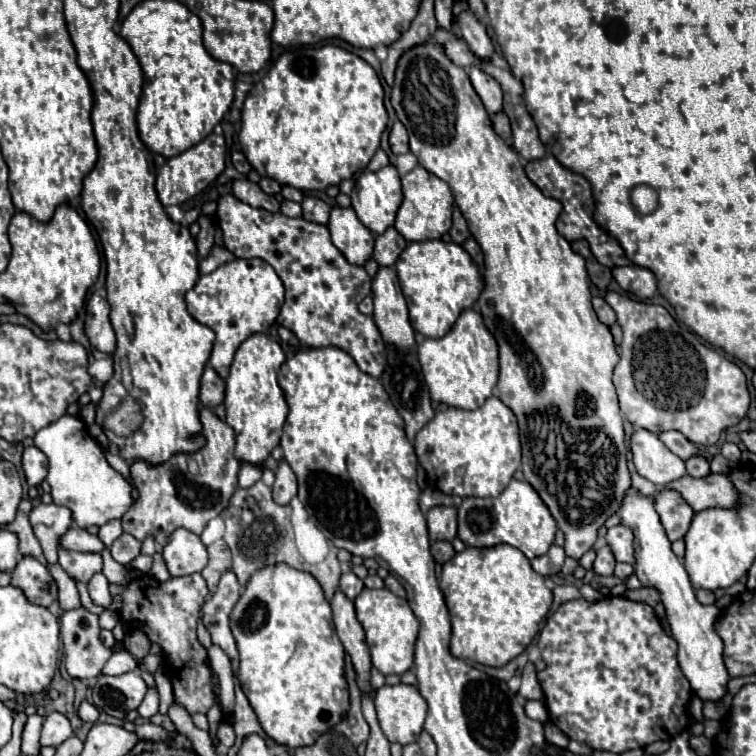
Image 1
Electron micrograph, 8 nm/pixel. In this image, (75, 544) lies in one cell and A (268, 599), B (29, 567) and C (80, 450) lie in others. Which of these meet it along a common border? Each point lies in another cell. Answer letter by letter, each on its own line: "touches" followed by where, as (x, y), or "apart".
A: apart
B: apart
C: touches (79, 527)

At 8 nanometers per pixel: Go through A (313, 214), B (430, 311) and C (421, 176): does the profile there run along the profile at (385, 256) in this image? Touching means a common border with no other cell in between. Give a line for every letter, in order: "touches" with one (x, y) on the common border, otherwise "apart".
A: apart
B: touches (400, 254)
C: touches (400, 234)

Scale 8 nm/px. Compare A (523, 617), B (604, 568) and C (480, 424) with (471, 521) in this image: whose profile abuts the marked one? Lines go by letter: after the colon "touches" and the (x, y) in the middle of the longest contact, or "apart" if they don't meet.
A: touches (500, 544)
B: apart
C: touches (489, 496)

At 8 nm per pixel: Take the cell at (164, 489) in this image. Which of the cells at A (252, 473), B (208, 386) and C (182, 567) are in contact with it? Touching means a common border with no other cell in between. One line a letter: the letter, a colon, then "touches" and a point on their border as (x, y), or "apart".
A: touches (237, 475)
B: touches (207, 406)
C: touches (176, 530)

